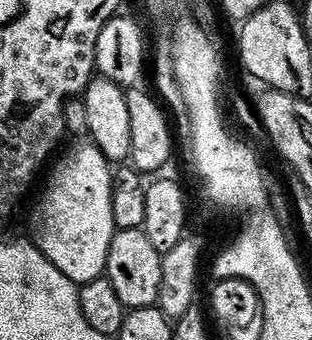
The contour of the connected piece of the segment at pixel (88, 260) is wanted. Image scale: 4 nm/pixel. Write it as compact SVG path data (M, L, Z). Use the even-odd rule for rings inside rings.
M92 142L82 143L85 143L82 147L71 148L52 164L53 172L44 176L45 188L33 211L37 248L59 273L78 285L103 274L115 230L111 217L113 171L110 160Z

